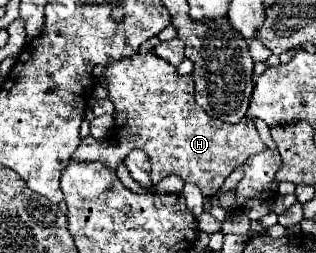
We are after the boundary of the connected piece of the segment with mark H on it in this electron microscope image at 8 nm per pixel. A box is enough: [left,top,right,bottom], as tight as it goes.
[72,52,277,198]

